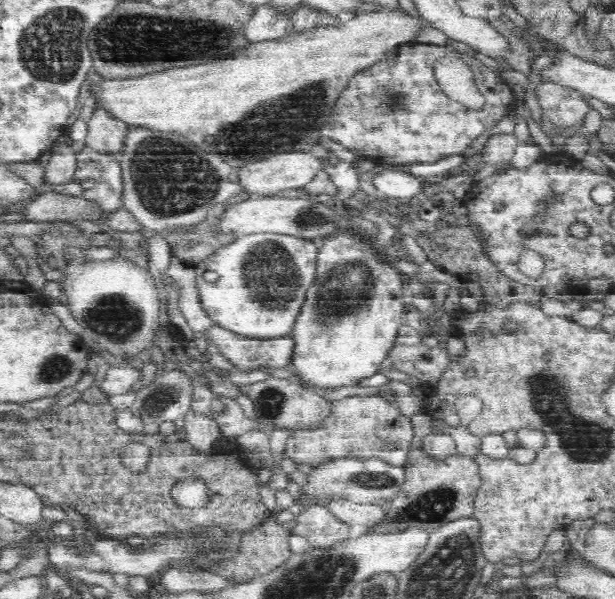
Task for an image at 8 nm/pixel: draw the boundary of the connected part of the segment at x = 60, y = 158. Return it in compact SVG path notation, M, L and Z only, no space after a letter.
M68 142L55 144L52 149L45 177L48 186L66 184L74 180L76 172L76 153L68 146Z

